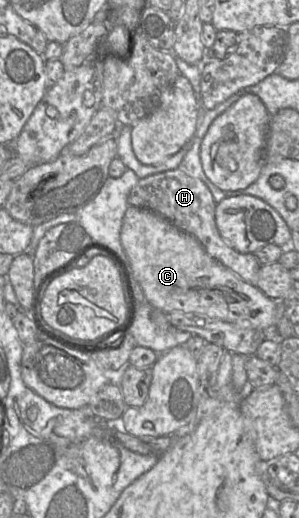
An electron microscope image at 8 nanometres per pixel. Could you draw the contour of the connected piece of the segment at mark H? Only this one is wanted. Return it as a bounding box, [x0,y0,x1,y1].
[128,169,261,286]

